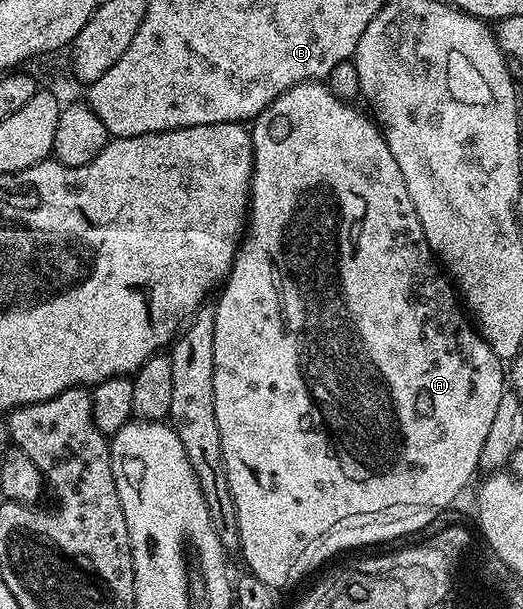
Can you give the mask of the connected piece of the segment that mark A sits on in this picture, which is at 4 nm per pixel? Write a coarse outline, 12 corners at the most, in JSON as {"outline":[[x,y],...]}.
{"outline":[[251,122],[211,329],[240,557],[456,503],[507,370],[385,135]]}

